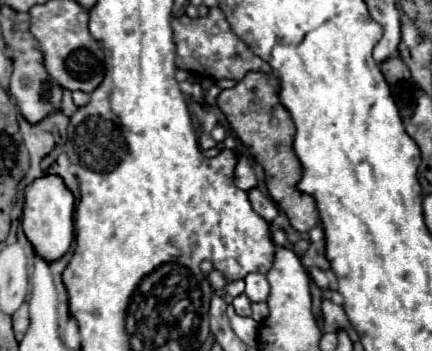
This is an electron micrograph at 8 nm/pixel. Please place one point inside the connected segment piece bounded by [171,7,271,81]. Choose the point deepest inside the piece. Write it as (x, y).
(207, 45)

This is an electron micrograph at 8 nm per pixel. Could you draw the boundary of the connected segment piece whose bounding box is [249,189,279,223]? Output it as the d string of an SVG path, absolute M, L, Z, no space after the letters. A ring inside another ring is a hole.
M251 189L251 193L249 193L249 201L251 201L253 209L255 209L267 223L273 223L273 221L277 219L279 211L277 211L275 203L273 203L271 199L267 199L259 189Z

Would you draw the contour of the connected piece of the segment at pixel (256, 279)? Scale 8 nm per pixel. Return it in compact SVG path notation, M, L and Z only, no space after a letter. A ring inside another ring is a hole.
M251 273L245 277L245 295L251 299L251 301L267 301L267 295L269 295L269 283L267 283L267 277L263 273Z

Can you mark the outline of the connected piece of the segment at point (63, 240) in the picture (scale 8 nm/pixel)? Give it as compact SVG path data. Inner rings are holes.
M43 175L25 187L25 207L23 207L23 231L35 251L47 261L63 257L73 243L73 205L75 197L59 179L59 175Z

